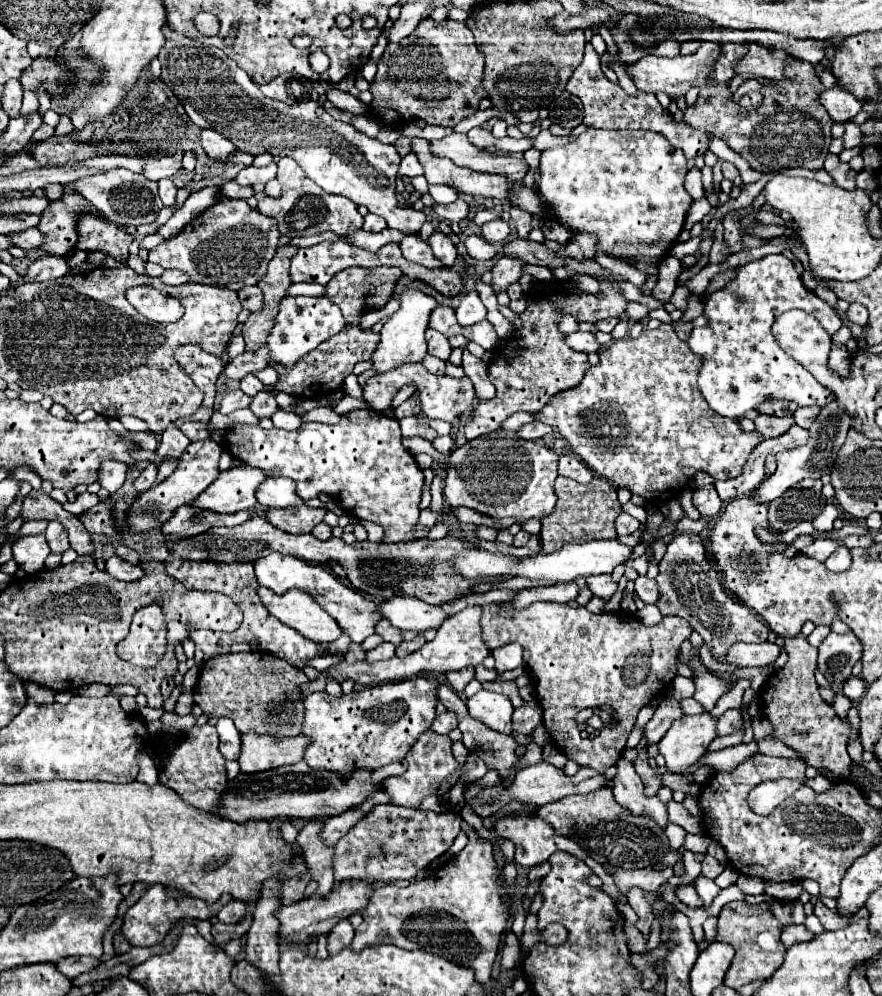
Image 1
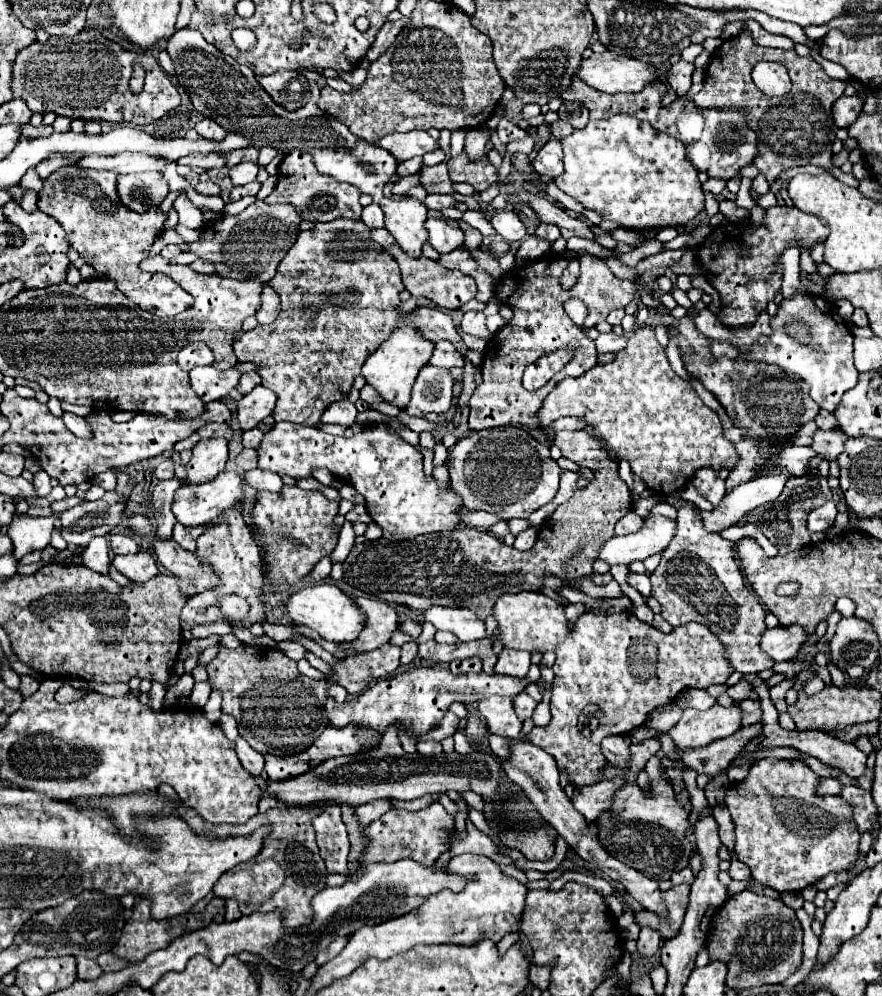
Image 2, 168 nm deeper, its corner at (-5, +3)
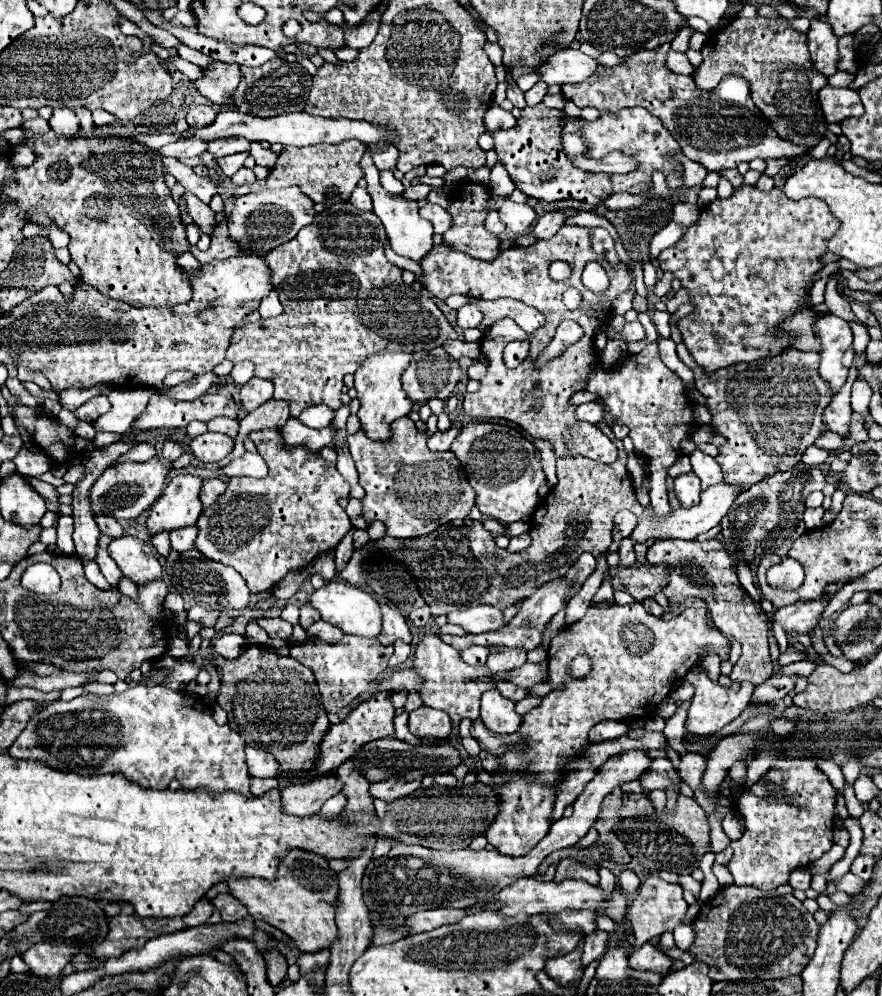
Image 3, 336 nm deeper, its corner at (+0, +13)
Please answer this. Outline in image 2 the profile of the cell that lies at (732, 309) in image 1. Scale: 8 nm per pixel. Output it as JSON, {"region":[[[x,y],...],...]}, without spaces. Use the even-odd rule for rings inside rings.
{"region":[[[799,292],[793,298],[785,298],[777,314],[771,316],[771,336],[759,336],[749,352],[739,352],[731,342],[717,342],[709,340],[709,350],[713,360],[729,358],[729,360],[743,360],[743,362],[765,362],[775,364],[781,370],[799,376],[803,382],[809,384],[811,398],[823,408],[833,412],[835,406],[841,402],[841,396],[853,388],[858,382],[859,372],[855,370],[853,357],[853,334],[847,326],[847,322],[839,316],[837,308],[825,300],[823,296],[813,296],[807,292]],[[791,318],[799,318],[807,322],[813,330],[812,344],[797,344],[793,338],[789,338],[781,326],[789,322]]]}

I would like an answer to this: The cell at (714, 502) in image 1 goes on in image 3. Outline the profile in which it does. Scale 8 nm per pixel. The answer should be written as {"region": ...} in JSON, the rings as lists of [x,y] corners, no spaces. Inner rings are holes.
{"region":[[[694,450],[690,454],[690,462],[692,462],[694,474],[698,474],[698,478],[702,480],[702,490],[722,482],[722,470],[720,470],[718,462],[712,456],[708,456],[700,450]]]}

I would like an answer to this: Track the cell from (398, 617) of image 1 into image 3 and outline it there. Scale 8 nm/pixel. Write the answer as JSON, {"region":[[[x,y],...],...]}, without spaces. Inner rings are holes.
{"region":[[[476,606],[476,608],[462,608],[448,614],[448,620],[452,624],[462,626],[470,634],[484,634],[494,632],[506,626],[504,612],[494,606]]]}

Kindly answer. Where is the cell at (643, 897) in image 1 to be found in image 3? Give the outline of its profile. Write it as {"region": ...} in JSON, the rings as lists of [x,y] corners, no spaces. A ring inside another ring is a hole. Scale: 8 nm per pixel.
{"region":[[[650,942],[646,946],[642,946],[640,950],[630,954],[630,968],[634,968],[634,970],[648,970],[648,972],[668,974],[668,972],[672,972],[672,964],[670,962],[672,960],[668,956],[664,956]]]}

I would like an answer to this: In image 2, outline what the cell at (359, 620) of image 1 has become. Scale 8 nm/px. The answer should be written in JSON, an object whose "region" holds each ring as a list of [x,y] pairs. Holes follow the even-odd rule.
{"region":[[[347,594],[365,614],[367,624],[361,630],[359,638],[353,642],[353,646],[361,652],[369,652],[375,650],[377,646],[389,642],[391,634],[397,630],[397,614],[393,610],[393,606],[379,602],[375,598],[365,598],[365,596],[355,596],[355,594]]]}

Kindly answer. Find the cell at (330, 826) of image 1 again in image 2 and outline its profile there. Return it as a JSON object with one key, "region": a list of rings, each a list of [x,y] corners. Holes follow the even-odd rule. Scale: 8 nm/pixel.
{"region":[[[379,800],[379,802],[371,802],[367,806],[359,806],[359,810],[355,810],[359,826],[367,826],[367,822],[373,822],[375,818],[379,818],[379,814],[387,812],[389,808],[391,808],[391,800]]]}

